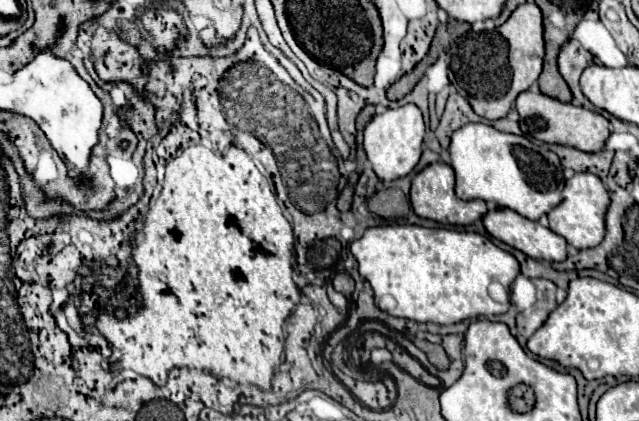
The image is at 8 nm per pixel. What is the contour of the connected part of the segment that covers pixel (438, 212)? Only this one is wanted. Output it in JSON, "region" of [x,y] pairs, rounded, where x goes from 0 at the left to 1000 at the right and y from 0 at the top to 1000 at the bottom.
{"region":[[[695,385],[673,390],[645,428],[642,480],[645,480],[648,504],[657,518],[670,518],[670,523],[679,523],[689,532],[707,532],[707,537],[732,537],[745,523],[751,523],[764,504],[764,489],[757,475],[726,480],[710,461],[710,404]]]}

